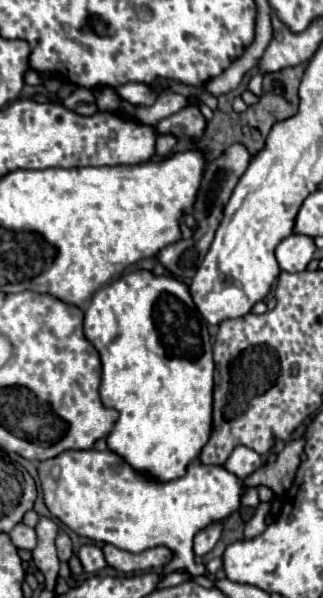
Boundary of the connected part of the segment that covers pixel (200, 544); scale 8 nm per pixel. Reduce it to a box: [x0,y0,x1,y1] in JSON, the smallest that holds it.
[193,523,223,555]

